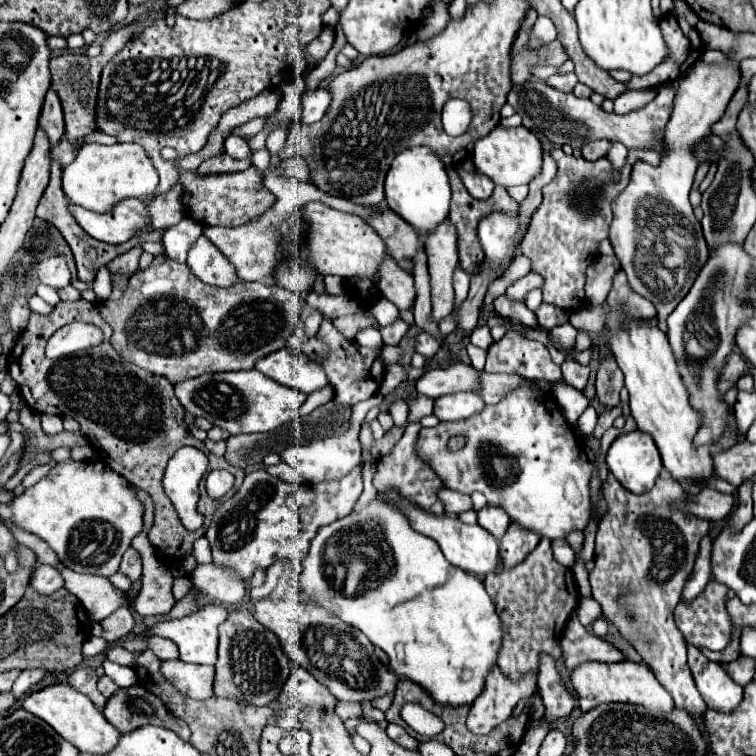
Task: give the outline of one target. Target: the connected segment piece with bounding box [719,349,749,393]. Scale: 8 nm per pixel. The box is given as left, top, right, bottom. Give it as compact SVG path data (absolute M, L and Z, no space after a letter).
M735 349L735 351L729 355L729 359L727 359L727 363L725 363L723 371L721 371L721 377L719 377L719 389L721 389L721 393L729 391L729 389L739 381L739 377L745 375L745 373L749 373L749 363L747 363L747 361L743 359L743 355Z

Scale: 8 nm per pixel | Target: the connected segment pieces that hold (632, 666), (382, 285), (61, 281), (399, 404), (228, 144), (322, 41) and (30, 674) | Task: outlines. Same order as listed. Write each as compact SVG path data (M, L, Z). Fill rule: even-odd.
M629 659L621 663L581 663L581 667L571 671L569 679L573 685L573 693L577 697L579 709L583 713L587 713L589 709L601 703L617 703L617 701L637 703L651 711L661 711L661 713L667 713L675 707L671 695L665 691L665 687L657 681L653 671L645 663L633 663Z
M385 257L377 269L377 287L385 299L395 303L399 309L411 309L415 301L413 275L397 267L393 257Z
M49 257L39 263L39 281L53 287L53 289L63 289L71 283L69 269L61 257Z
M395 399L389 407L389 413L395 421L395 425L407 425L407 415L409 415L409 409L407 409L407 403L403 399Z
M229 135L229 137L225 139L225 153L231 155L233 159L249 159L249 157L253 155L253 149L247 145L245 139Z
M325 27L323 33L317 39L313 39L313 43L307 45L307 61L309 61L311 67L315 67L317 61L321 61L327 55L327 51L333 45L333 37L335 37L333 35L333 29L331 27Z
M26 669L21 672L16 682L13 684L11 693L19 698L24 693L28 692L35 681L39 681L47 671L39 671L39 669Z

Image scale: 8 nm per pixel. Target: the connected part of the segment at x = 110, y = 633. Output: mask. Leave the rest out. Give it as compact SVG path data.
M129 603L119 607L113 615L105 617L101 621L101 625L103 625L103 639L107 639L109 643L123 641L123 639L131 637L133 627L135 627L135 619L133 619L133 613L129 609Z

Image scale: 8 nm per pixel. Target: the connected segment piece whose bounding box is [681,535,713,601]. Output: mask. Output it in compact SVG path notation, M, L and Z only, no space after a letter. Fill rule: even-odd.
M705 535L705 539L701 541L697 559L695 559L693 573L691 573L689 581L683 587L681 599L691 601L691 599L695 599L705 589L705 585L707 585L707 581L711 577L711 547L713 547L713 537Z

